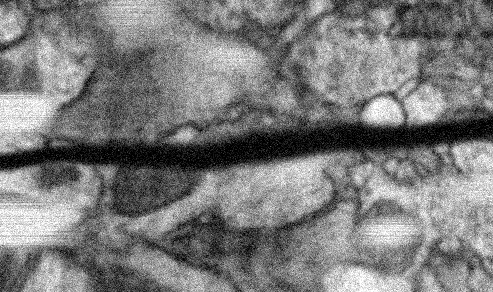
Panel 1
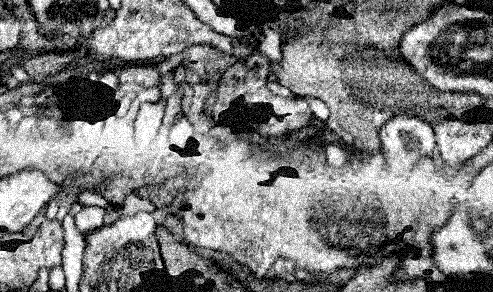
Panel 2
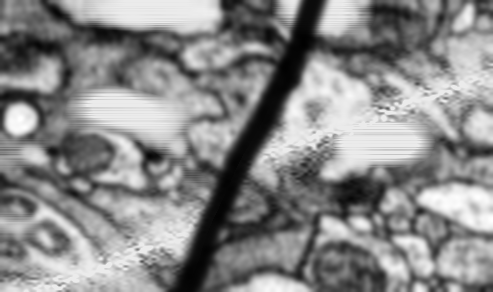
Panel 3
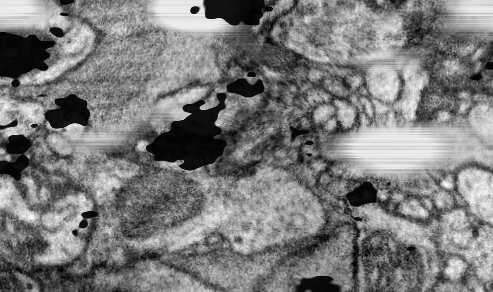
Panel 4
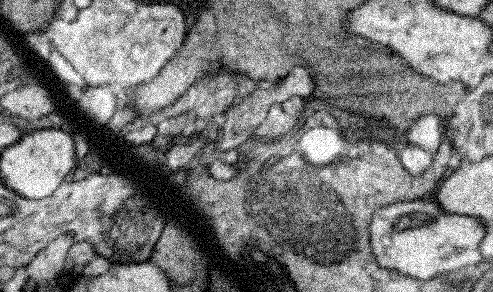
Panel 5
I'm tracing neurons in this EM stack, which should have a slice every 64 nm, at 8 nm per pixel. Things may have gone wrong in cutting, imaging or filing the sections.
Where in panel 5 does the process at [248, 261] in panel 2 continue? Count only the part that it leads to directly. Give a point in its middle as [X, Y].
[314, 221]

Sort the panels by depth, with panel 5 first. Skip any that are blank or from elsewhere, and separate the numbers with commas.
5, 1, 4, 2, 3

